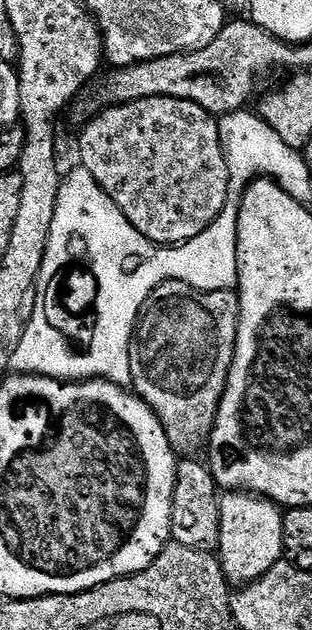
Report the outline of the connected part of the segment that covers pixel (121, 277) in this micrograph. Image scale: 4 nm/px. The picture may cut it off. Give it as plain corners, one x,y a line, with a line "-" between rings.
76,170
64,176
55,209
55,221
51,223
43,272
43,310
34,315
29,323
27,371
31,375
46,375
49,379
108,379
111,383
129,385
135,379
135,355
131,350
135,343
135,332
156,287
170,281
186,283
196,291
232,291
237,287
238,216
232,213
219,216
190,243
152,243
143,237
143,233
139,233
139,229
135,229
135,225
131,225
131,221
127,221
115,201
111,201
111,197
89,171

